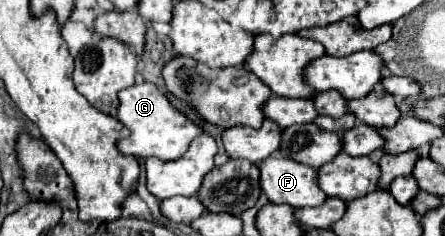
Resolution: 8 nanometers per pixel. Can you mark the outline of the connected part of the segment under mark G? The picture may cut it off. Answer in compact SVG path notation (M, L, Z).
M149 82L135 84L119 92L117 118L131 132L129 138L125 138L123 142L117 142L117 150L125 156L135 156L135 158L155 156L161 160L177 160L179 156L185 154L191 140L201 134L201 130L189 118L179 114L171 106L171 102L157 90L157 86Z

